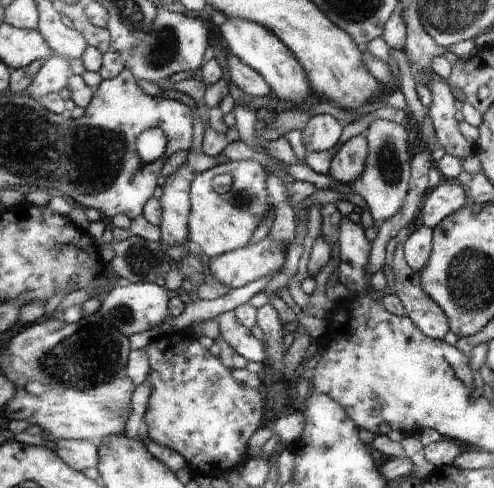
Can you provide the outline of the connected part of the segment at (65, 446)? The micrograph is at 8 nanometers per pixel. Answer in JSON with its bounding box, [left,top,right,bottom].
[56,440,97,471]

